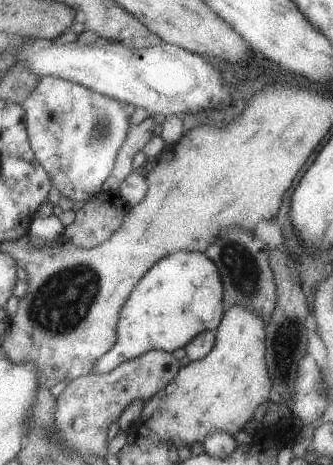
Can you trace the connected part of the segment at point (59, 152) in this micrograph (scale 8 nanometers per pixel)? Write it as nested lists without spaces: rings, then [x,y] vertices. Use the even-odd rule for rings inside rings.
[[[47,75],[39,79],[20,107],[25,113],[28,141],[34,157],[49,175],[51,185],[58,189],[60,195],[79,206],[102,191],[102,182],[110,175],[117,151],[131,125],[124,104],[116,98],[89,90],[79,83]]]

